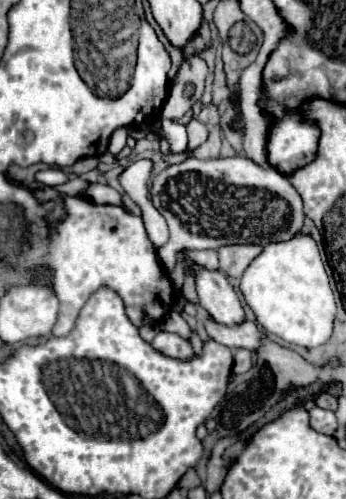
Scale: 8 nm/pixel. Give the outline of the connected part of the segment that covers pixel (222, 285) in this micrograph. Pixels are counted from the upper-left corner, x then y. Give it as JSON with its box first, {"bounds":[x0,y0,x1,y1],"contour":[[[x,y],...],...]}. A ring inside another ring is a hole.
{"bounds":[176,259,244,325],"contour":[[[178,259],[176,271],[190,271],[196,281],[196,291],[200,299],[200,307],[204,307],[218,323],[238,325],[244,321],[244,309],[232,285],[228,283],[222,271],[210,271],[202,265],[196,265],[188,259]]]}

